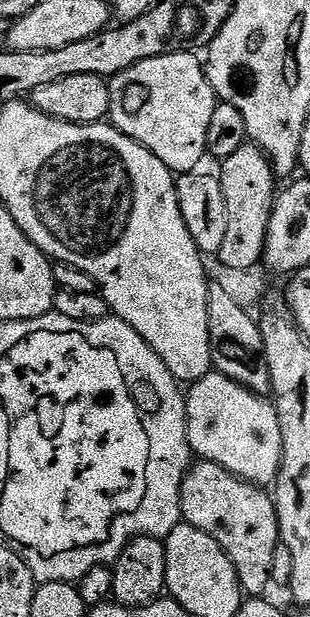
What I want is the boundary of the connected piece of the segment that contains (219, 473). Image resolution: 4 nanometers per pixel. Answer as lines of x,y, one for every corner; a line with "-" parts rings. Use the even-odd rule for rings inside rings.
201,460
190,467
181,487
181,519
184,523
211,534
211,538
215,538
215,542
223,546
227,558
231,558
235,566
241,591
246,597
261,598
268,593
265,591
271,588
271,562
275,558
277,545
281,542
281,535
272,495
264,487
248,484
223,466

